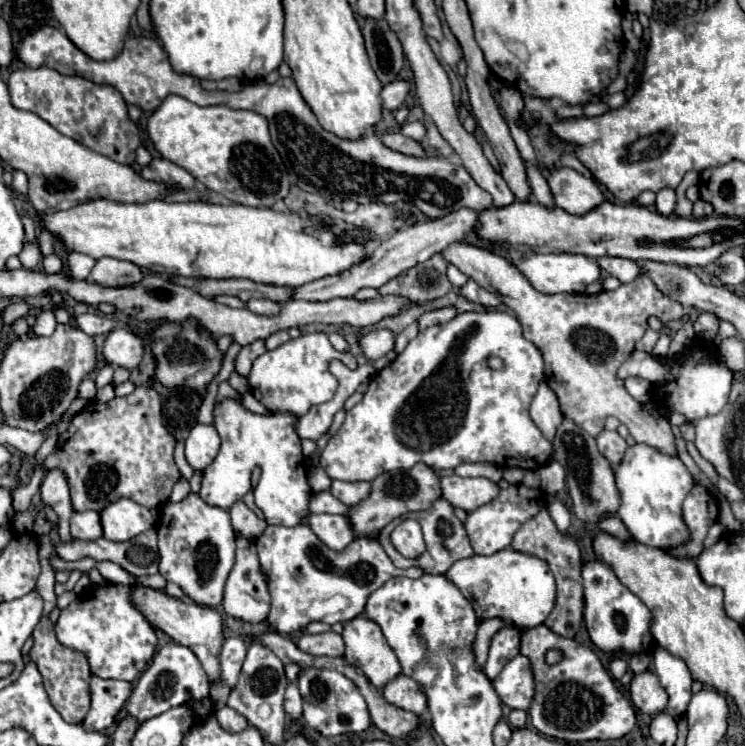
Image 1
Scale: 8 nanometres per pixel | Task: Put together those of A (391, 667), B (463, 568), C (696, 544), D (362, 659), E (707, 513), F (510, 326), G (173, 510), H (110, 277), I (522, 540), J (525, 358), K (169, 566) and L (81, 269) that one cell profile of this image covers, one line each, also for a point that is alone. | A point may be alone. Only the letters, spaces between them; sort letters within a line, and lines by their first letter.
A D
B
C E
F J
G K
H
I
L

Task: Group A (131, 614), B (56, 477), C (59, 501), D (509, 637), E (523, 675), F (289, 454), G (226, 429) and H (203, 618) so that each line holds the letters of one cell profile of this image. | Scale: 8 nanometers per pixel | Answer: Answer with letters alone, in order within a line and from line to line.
A
B C
D
E
F G
H

